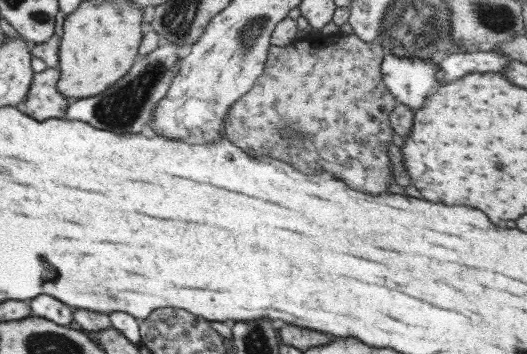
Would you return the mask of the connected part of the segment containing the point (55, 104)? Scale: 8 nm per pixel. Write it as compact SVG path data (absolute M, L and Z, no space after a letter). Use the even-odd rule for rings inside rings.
M46 67L41 72L34 73L26 99L18 106L19 111L36 120L64 116L69 99L58 94L58 88L56 88L58 75L60 72L57 67Z

